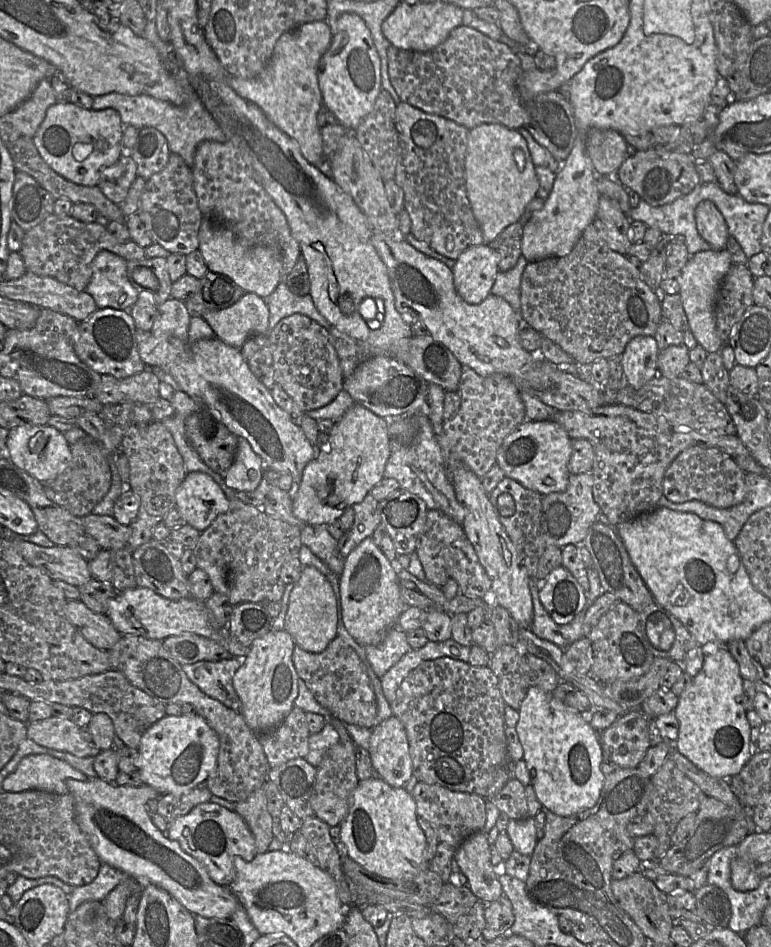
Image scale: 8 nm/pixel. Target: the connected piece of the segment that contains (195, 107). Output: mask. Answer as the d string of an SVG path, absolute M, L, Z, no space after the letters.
M157 41L157 52L165 70L185 92L185 103L183 105L177 106L147 95L129 96L110 93L94 97L92 109L113 109L117 111L124 126L131 125L137 129L155 128L167 139L170 152L179 155L191 168L196 149L200 144L207 141L224 143L228 139L192 89L187 72L175 53L173 45L170 42Z

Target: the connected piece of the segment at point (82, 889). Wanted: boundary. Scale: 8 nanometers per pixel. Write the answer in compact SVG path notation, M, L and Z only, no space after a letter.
M102 863L97 877L87 885L78 886L67 895L69 907L74 911L80 904L88 901L101 901L128 877L124 872Z

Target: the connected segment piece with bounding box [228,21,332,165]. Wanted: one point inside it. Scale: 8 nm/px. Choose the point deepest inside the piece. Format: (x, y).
(287, 92)

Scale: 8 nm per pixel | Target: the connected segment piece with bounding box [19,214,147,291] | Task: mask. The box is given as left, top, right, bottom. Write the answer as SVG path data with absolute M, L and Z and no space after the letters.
M52 214L25 233L20 255L27 272L50 277L78 291L85 291L92 276L92 262L100 251L109 251L126 261L146 259L145 248L133 241L120 242L99 222L83 223L71 216Z

